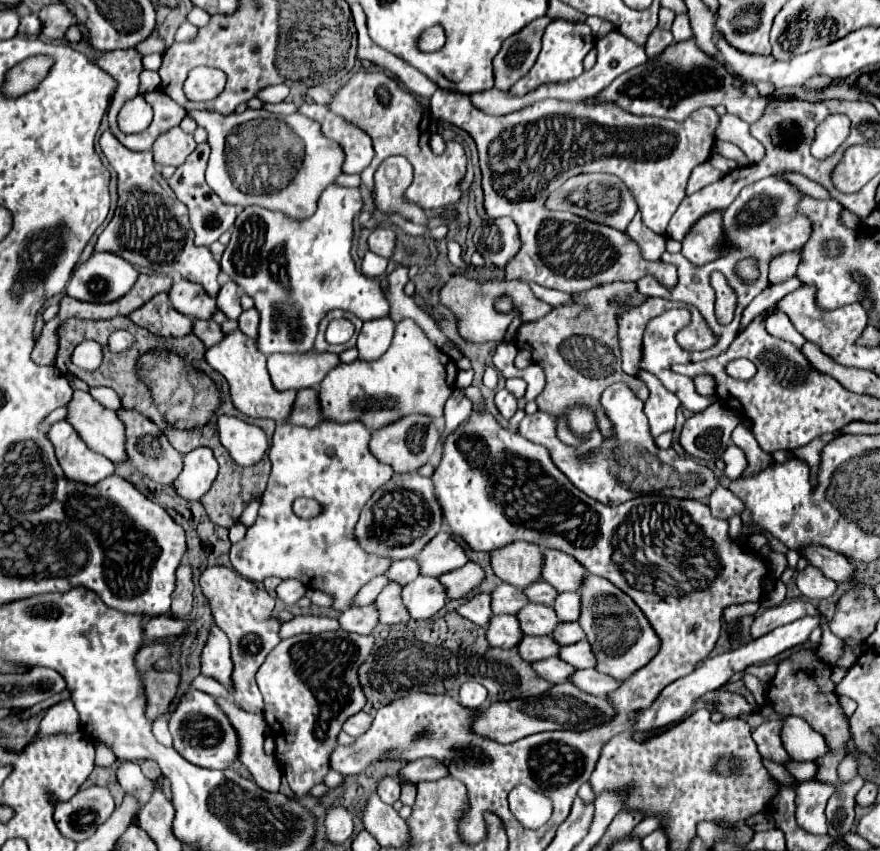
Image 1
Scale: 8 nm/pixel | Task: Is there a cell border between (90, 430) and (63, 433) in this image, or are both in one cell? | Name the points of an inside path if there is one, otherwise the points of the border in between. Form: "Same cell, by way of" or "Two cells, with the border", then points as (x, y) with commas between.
Two cells, with the border (66, 419), (93, 452), (106, 456), (114, 463)

